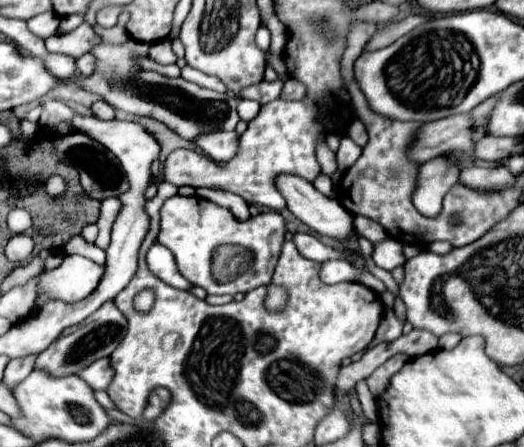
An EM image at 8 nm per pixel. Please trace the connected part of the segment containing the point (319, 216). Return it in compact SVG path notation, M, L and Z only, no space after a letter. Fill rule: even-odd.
M277 175L275 187L277 187L279 193L285 197L287 209L289 209L297 219L301 219L305 225L309 225L309 227L311 227L313 231L317 231L319 235L327 235L327 237L339 241L343 247L347 247L349 235L351 235L351 231L353 231L353 215L351 215L349 211L345 211L339 201L321 195L309 181L301 179L301 177L297 177L297 175Z

